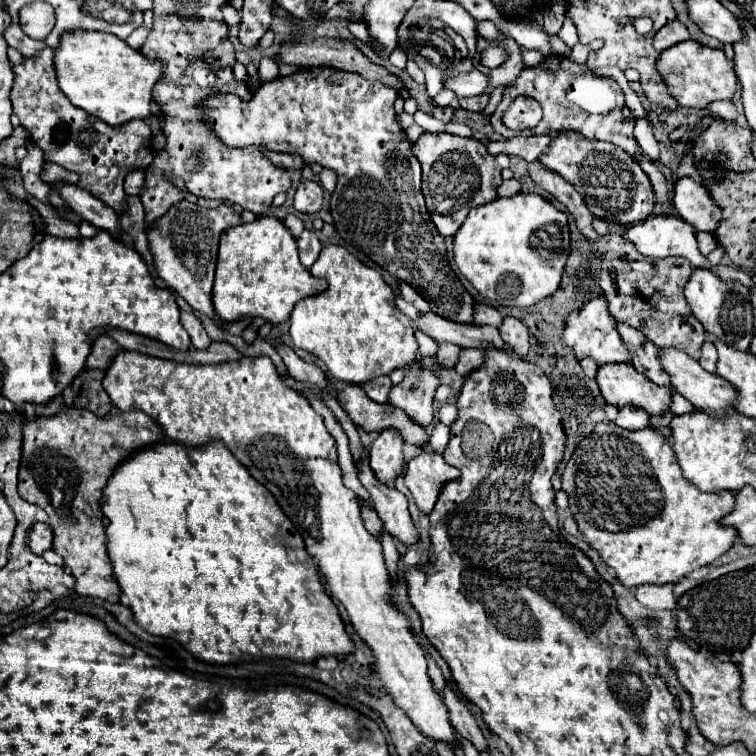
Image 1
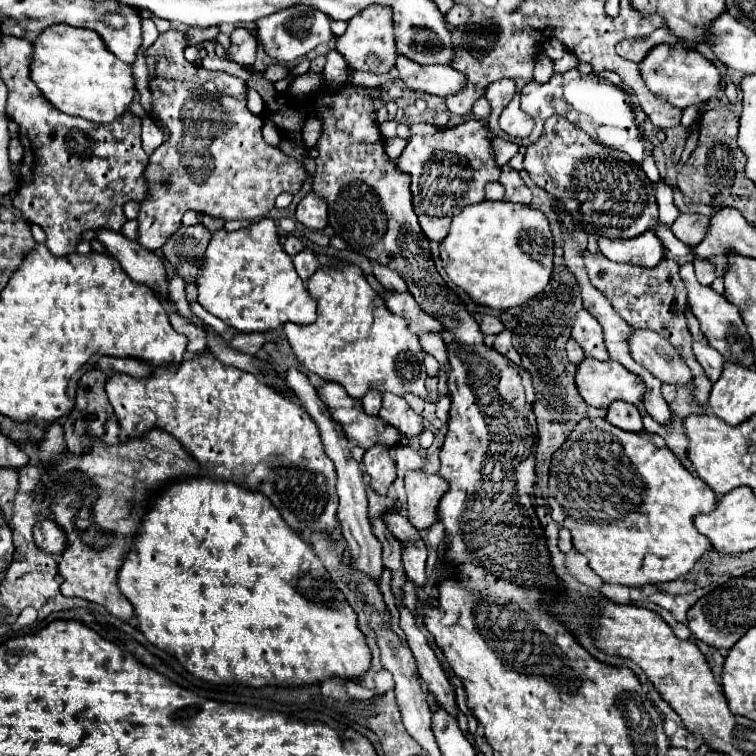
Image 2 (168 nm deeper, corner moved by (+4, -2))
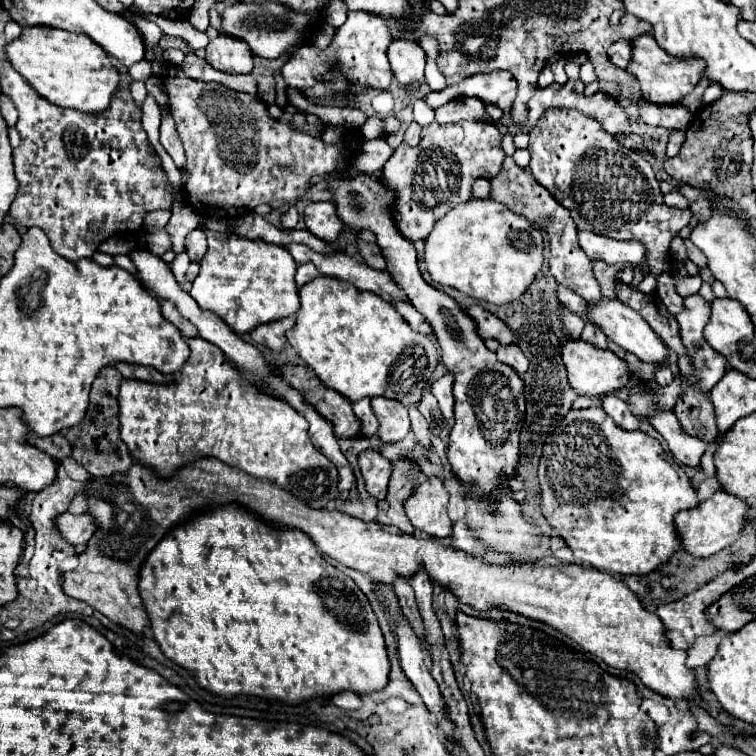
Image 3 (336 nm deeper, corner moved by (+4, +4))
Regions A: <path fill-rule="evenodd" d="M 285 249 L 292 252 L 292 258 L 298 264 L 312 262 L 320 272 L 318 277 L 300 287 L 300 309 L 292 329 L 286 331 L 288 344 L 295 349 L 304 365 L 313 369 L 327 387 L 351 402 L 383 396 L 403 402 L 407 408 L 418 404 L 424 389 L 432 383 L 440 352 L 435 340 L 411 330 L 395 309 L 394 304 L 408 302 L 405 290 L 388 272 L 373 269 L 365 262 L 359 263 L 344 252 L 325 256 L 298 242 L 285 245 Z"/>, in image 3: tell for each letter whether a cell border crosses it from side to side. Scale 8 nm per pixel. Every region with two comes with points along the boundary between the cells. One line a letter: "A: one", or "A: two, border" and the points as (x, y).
A: two, border (320, 274), (348, 280), (360, 289), (376, 294), (384, 301), (393, 304)

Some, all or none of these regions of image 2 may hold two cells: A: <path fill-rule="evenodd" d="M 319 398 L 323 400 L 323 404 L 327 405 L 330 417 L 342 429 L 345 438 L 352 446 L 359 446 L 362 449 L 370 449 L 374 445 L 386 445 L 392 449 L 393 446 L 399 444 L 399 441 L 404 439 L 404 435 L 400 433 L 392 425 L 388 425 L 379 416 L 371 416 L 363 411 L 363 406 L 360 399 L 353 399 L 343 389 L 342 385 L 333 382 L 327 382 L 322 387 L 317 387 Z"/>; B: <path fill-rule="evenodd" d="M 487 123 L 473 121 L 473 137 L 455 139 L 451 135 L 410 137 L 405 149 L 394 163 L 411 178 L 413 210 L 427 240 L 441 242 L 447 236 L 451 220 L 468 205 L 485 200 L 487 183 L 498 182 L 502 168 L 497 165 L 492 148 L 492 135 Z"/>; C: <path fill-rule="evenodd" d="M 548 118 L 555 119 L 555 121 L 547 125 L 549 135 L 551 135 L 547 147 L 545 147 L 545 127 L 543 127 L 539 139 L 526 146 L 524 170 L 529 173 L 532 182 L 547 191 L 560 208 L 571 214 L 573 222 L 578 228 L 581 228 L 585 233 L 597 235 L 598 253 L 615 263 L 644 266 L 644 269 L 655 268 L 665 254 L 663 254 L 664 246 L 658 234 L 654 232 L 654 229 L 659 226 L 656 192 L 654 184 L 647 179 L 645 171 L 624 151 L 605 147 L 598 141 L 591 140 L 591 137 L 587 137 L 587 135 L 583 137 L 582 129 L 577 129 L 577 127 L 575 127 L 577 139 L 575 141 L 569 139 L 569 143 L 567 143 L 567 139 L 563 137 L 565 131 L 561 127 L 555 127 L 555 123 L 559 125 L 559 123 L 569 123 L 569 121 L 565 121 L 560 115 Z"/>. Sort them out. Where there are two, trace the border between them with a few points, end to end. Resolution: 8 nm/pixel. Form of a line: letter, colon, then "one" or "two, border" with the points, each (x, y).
A: one
B: one
C: two, border (653, 230), (646, 230), (632, 238), (598, 237)

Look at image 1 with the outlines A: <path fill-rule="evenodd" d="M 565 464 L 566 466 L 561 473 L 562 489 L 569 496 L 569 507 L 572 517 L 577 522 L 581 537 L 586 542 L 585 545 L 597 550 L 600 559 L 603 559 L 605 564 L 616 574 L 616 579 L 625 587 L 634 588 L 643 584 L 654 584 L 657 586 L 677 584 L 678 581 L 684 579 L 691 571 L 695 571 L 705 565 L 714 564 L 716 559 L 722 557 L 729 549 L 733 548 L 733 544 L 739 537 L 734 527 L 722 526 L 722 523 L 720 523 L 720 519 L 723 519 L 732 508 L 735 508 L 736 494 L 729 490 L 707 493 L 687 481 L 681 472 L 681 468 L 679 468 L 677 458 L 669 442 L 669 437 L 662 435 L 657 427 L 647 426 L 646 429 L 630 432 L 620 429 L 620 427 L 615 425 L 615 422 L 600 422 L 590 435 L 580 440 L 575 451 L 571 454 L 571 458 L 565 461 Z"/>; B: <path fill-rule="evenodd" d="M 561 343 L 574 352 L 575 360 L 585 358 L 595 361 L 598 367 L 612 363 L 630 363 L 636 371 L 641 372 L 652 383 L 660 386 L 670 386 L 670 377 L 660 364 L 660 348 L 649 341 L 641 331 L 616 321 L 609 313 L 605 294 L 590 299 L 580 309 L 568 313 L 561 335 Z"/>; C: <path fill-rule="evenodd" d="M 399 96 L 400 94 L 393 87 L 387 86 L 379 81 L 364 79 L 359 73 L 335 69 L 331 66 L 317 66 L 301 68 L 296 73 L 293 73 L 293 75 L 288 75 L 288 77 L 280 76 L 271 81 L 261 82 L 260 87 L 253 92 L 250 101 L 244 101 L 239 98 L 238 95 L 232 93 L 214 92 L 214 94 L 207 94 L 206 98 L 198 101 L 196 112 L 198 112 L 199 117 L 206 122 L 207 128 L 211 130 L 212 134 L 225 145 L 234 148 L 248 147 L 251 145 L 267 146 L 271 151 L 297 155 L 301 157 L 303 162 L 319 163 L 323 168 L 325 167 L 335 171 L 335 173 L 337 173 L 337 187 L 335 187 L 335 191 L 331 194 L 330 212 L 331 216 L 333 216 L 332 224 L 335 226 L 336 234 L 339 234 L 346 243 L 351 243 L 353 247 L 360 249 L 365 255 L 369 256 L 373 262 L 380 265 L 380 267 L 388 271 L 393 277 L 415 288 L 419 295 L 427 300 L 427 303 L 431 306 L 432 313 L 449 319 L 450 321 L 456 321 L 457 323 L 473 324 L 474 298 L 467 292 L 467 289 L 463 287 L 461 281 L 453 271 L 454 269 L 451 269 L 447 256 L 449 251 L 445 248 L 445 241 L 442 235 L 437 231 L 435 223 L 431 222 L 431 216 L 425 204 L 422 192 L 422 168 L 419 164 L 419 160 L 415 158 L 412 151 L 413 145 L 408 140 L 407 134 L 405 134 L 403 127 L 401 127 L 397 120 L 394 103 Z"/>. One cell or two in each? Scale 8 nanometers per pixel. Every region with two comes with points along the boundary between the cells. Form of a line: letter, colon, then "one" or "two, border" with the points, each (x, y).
A: one
B: two, border (618, 322), (616, 324), (617, 330), (630, 354), (630, 361)
C: one

